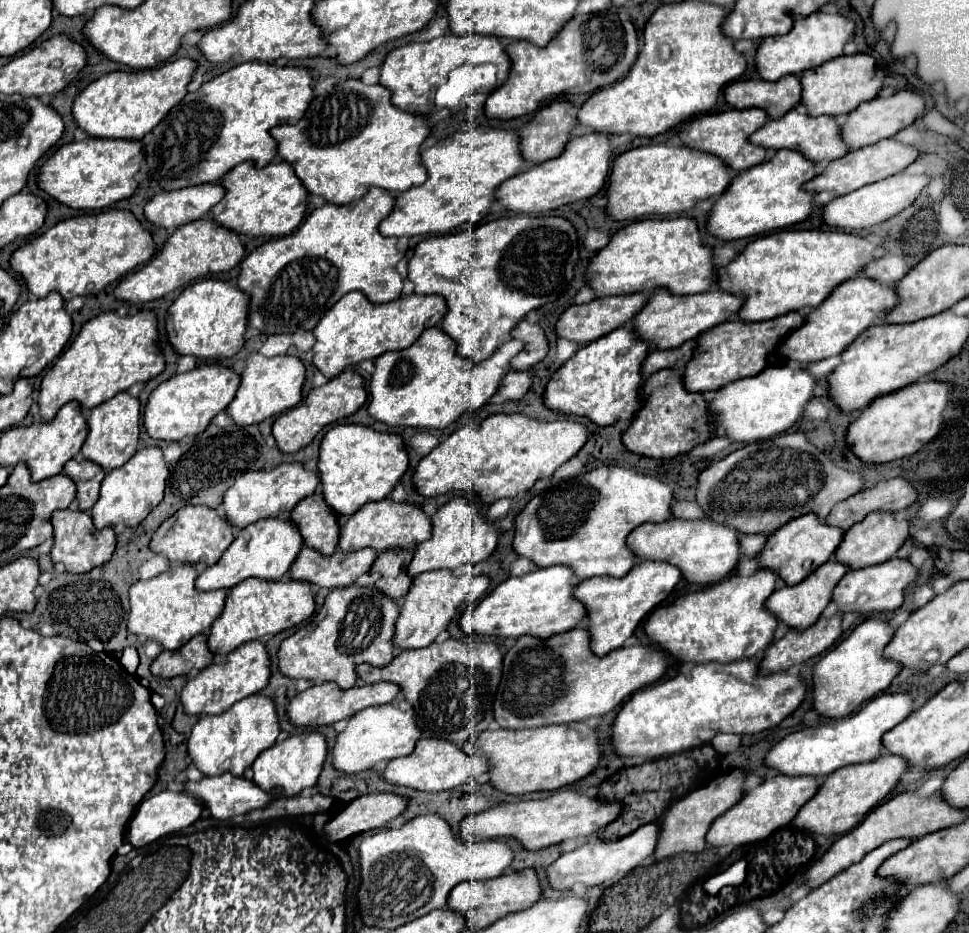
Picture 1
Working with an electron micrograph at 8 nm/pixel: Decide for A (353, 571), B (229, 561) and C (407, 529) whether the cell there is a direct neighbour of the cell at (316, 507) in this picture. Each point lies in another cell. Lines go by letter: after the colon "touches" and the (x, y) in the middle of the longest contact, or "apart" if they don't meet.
A: touches (320, 551)
B: touches (297, 530)
C: touches (339, 535)

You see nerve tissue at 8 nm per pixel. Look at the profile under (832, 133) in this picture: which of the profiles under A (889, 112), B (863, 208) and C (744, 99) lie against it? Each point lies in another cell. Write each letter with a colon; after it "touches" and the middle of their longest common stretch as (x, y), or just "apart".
A: touches (844, 139)
B: apart
C: touches (783, 114)

